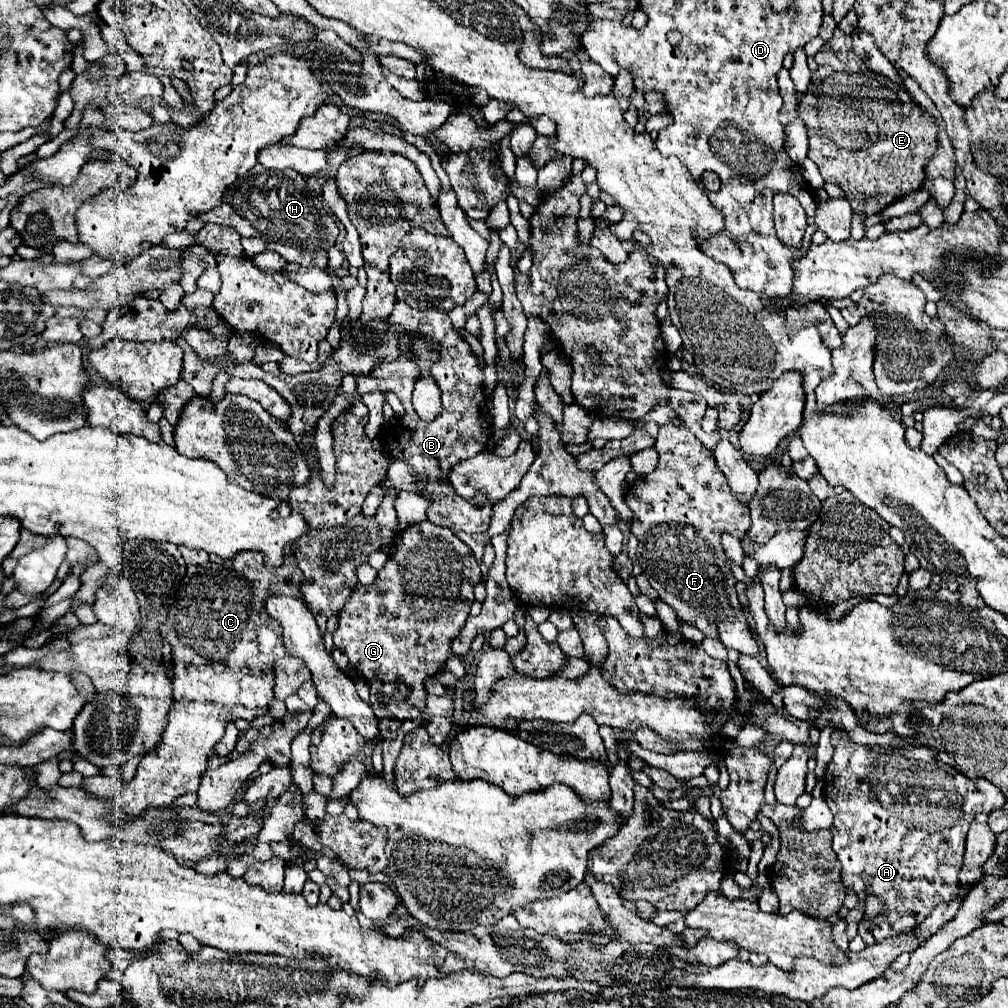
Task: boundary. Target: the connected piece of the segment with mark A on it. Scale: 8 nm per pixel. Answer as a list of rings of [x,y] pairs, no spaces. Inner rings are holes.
[[[832,732],[834,756],[824,776],[824,800],[834,812],[832,848],[842,864],[840,880],[848,890],[854,890],[858,902],[868,896],[884,900],[886,912],[872,920],[862,920],[858,934],[870,946],[882,938],[894,936],[902,930],[914,928],[938,906],[958,896],[958,872],[964,856],[964,840],[970,822],[976,814],[990,814],[1006,804],[1006,796],[994,784],[976,778],[968,780],[964,774],[948,774],[934,762],[934,752],[926,746],[906,746],[906,750],[886,750],[854,744],[846,732]]]

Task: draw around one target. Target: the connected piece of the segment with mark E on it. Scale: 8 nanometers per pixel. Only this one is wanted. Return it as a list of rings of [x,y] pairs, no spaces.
[[[836,28],[834,36],[824,42],[814,60],[818,70],[812,74],[810,88],[798,108],[798,114],[808,130],[808,158],[818,164],[824,182],[842,186],[852,210],[864,216],[878,214],[898,198],[920,190],[924,184],[924,166],[936,152],[936,118],[922,112],[890,78],[868,70],[852,52],[850,34],[844,34],[840,28]]]

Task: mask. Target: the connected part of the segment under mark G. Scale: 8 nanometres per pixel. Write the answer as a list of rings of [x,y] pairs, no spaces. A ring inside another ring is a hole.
[[[424,520],[398,534],[392,554],[386,566],[378,572],[374,584],[354,586],[350,602],[338,616],[340,624],[334,632],[334,644],[348,656],[352,668],[368,682],[370,706],[378,714],[384,740],[392,740],[396,736],[396,730],[402,720],[416,718],[424,712],[424,680],[428,676],[434,676],[452,656],[450,642],[452,638],[456,638],[458,630],[462,630],[470,614],[470,606],[474,602],[472,588],[478,582],[480,570],[476,558],[472,556],[472,550],[462,540],[458,540],[452,530],[446,532],[446,528],[438,528],[436,524]]]

